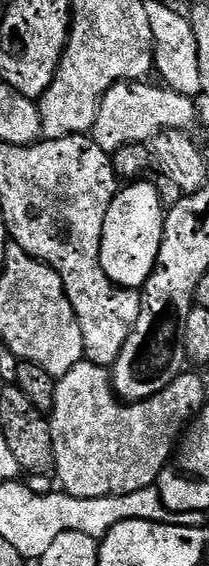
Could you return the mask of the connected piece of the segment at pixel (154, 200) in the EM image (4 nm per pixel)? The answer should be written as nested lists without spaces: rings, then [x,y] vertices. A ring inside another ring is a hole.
[[[141,178],[135,182],[125,183],[117,191],[116,197],[110,202],[110,210],[106,210],[100,243],[102,270],[106,270],[106,278],[110,278],[110,282],[114,282],[119,288],[143,289],[158,262],[158,250],[164,237],[165,215],[166,205],[160,200],[160,192],[151,179]]]

